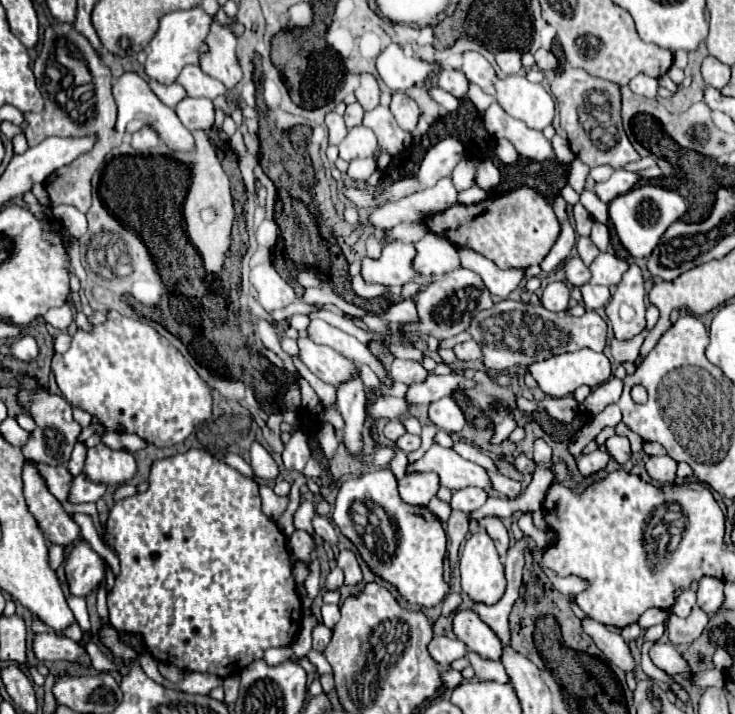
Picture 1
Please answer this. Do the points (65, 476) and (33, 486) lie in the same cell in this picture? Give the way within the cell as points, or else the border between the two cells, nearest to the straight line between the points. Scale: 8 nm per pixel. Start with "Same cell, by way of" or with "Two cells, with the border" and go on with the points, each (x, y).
Two cells, with the border (36, 464), (39, 473), (43, 476), (43, 481), (46, 481), (47, 489), (50, 490), (50, 492), (61, 502)

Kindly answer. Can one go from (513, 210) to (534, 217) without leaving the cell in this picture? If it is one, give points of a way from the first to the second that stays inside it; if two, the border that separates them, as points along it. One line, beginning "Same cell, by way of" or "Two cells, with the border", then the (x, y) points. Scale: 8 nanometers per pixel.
Same cell, by way of (523, 214)

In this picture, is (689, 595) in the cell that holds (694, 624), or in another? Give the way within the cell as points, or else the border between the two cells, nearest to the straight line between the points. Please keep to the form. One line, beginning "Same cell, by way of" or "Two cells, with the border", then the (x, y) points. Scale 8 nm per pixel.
Two cells, with the border (669, 612), (677, 614), (682, 618), (687, 618), (697, 605)

